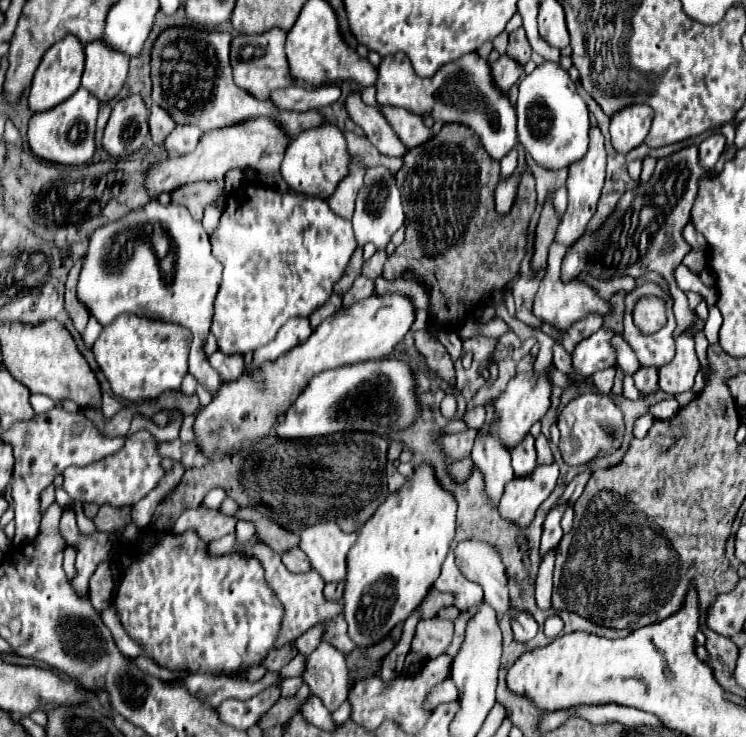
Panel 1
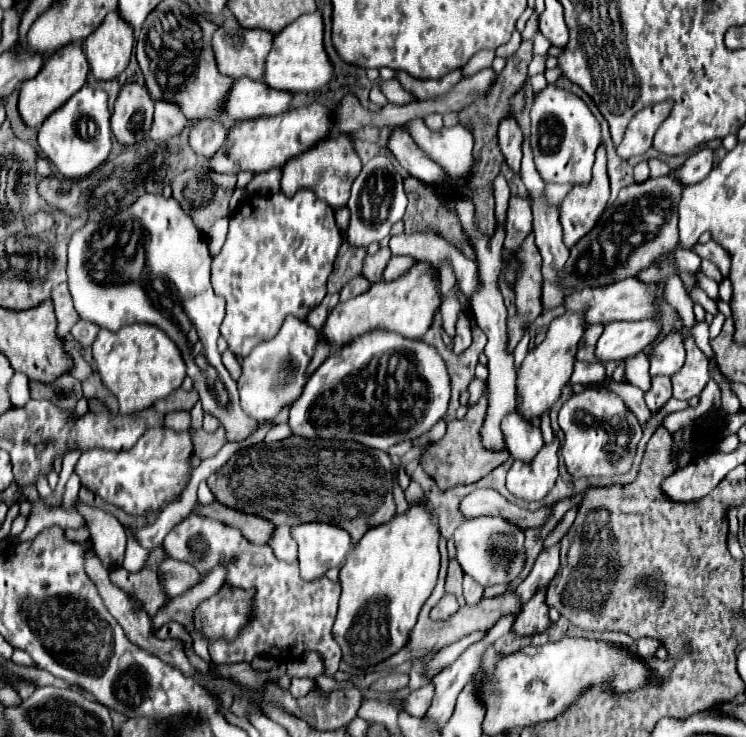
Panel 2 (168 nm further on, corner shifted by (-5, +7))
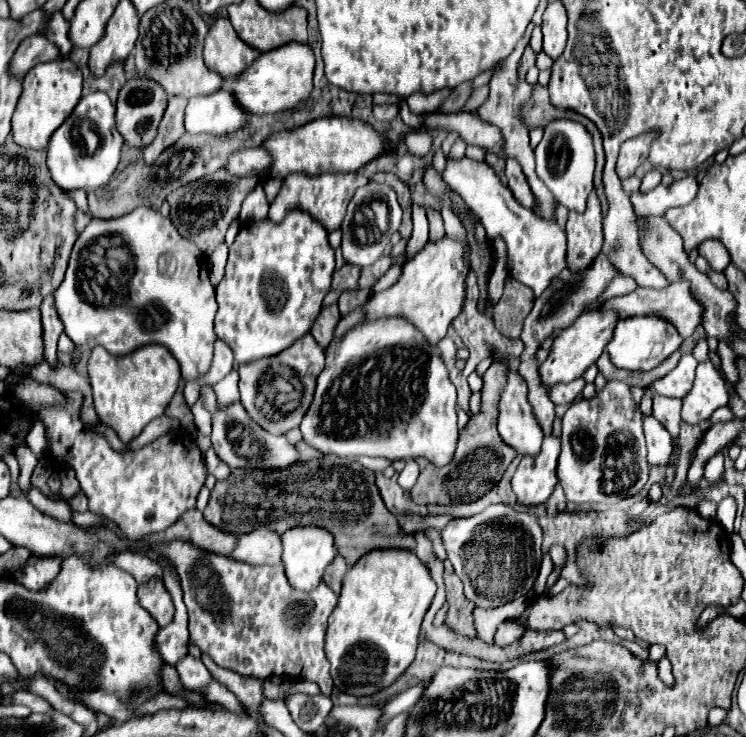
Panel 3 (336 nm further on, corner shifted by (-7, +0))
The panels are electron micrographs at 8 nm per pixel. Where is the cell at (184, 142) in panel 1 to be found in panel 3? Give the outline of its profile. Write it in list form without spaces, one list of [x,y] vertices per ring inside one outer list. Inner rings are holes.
[[[262,147],[236,151],[236,153],[232,153],[232,157],[228,159],[228,165],[226,165],[226,173],[238,175],[238,177],[256,175],[256,177],[264,179],[270,169],[272,169],[272,157],[268,157],[268,153],[262,151]]]

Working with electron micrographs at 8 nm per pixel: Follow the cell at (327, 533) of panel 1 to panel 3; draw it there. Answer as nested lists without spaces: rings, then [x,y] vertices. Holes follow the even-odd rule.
[[[292,527],[282,535],[282,563],[284,563],[284,573],[286,579],[292,587],[300,591],[312,591],[314,587],[320,585],[322,573],[326,565],[334,559],[336,547],[334,539],[326,529],[320,527]]]

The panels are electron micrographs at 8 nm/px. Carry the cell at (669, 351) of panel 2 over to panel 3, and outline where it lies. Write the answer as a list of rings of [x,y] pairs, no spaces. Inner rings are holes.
[[[682,355],[676,369],[670,371],[664,379],[658,379],[654,383],[654,391],[664,397],[684,399],[684,395],[688,395],[688,391],[692,389],[696,365],[698,365],[698,361],[692,355]]]

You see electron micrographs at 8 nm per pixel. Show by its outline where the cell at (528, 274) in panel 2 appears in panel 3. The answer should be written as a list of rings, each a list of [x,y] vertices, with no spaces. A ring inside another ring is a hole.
[[[492,363],[492,367],[484,373],[484,389],[482,389],[482,411],[476,417],[470,417],[464,431],[460,431],[460,441],[454,453],[452,463],[444,467],[436,467],[426,459],[416,459],[420,465],[420,477],[416,485],[410,489],[410,497],[418,505],[460,505],[474,503],[484,497],[504,475],[510,461],[516,457],[516,451],[508,447],[496,429],[498,419],[498,399],[502,387],[506,383],[504,363]]]

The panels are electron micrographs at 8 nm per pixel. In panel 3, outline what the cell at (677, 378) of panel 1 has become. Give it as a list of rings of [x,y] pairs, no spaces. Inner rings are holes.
[[[712,361],[700,363],[696,369],[696,379],[692,391],[682,401],[682,421],[688,425],[698,425],[708,421],[718,407],[728,405],[728,389]]]

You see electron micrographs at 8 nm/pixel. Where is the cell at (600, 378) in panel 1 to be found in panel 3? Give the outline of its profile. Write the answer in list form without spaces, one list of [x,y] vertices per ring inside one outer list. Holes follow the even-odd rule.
[[[582,377],[574,379],[572,383],[556,383],[554,387],[550,387],[548,395],[550,395],[550,401],[554,405],[570,405],[580,393],[582,393],[582,387],[586,385],[586,381]]]

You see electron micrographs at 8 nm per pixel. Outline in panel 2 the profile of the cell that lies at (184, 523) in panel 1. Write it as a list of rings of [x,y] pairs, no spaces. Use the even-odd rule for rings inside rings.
[[[190,512],[180,524],[176,524],[168,536],[164,538],[164,548],[168,552],[170,558],[174,560],[182,560],[188,562],[192,566],[196,566],[200,572],[210,572],[216,564],[224,562],[228,566],[228,576],[226,582],[230,582],[232,586],[240,586],[240,588],[254,588],[256,590],[256,598],[254,598],[254,620],[242,628],[242,634],[238,634],[238,638],[234,642],[226,642],[226,640],[216,640],[210,642],[210,656],[212,662],[218,664],[232,664],[232,662],[250,662],[254,656],[258,654],[274,654],[280,660],[294,660],[310,650],[316,650],[322,654],[324,664],[326,664],[326,676],[334,676],[342,658],[342,650],[338,648],[338,642],[334,640],[332,634],[332,626],[334,626],[334,618],[338,612],[338,600],[340,600],[340,584],[328,580],[326,576],[318,578],[318,580],[302,580],[300,572],[298,572],[298,564],[288,564],[288,562],[280,562],[274,552],[270,552],[268,546],[256,546],[250,544],[250,540],[246,540],[242,534],[236,532],[238,528],[226,528],[226,524],[218,524],[216,520],[206,520],[202,516],[198,516],[196,512]]]

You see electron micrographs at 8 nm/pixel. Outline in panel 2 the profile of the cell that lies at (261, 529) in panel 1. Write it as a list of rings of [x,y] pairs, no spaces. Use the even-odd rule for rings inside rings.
[[[208,504],[208,506],[198,506],[194,508],[196,514],[204,516],[204,518],[212,518],[218,522],[224,522],[228,526],[238,528],[250,542],[254,544],[268,544],[270,540],[270,532],[274,532],[274,524],[270,524],[266,518],[262,516],[254,516],[254,514],[246,514],[234,508],[226,508],[224,504]]]

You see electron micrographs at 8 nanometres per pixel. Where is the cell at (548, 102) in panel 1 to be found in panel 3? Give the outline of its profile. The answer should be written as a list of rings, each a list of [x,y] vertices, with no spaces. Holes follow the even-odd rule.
[[[552,121],[536,147],[536,173],[552,191],[558,205],[564,205],[568,211],[584,213],[594,179],[594,147],[590,133],[574,121]]]

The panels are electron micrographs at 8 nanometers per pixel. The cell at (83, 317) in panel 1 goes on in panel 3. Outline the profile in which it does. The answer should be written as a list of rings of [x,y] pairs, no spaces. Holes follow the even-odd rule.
[[[52,295],[44,297],[40,311],[42,311],[42,327],[44,327],[44,359],[48,363],[56,363],[58,361],[56,359],[56,343],[58,343],[58,337],[64,331],[64,327],[58,319],[58,311],[56,311]]]

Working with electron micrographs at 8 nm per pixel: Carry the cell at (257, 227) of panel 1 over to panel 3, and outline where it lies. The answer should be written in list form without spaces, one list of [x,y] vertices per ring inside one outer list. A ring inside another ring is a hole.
[[[292,211],[280,225],[268,219],[250,223],[240,229],[230,247],[226,275],[216,287],[216,335],[224,339],[234,351],[236,363],[250,363],[256,359],[278,355],[296,339],[310,333],[316,315],[322,309],[322,299],[330,289],[334,273],[334,249],[328,243],[328,231],[310,219],[304,211]]]

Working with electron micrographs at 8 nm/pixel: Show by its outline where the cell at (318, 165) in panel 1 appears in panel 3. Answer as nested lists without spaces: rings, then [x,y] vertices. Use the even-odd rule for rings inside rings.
[[[328,173],[328,175],[316,175],[316,177],[288,175],[282,181],[282,189],[280,189],[278,197],[270,205],[268,219],[272,223],[280,223],[292,209],[300,209],[300,211],[306,211],[312,219],[316,219],[326,231],[334,231],[340,227],[340,223],[344,219],[344,211],[346,211],[350,199],[354,197],[356,189],[364,187],[364,183],[368,183],[368,179],[358,177],[356,173],[336,173],[336,175]]]

